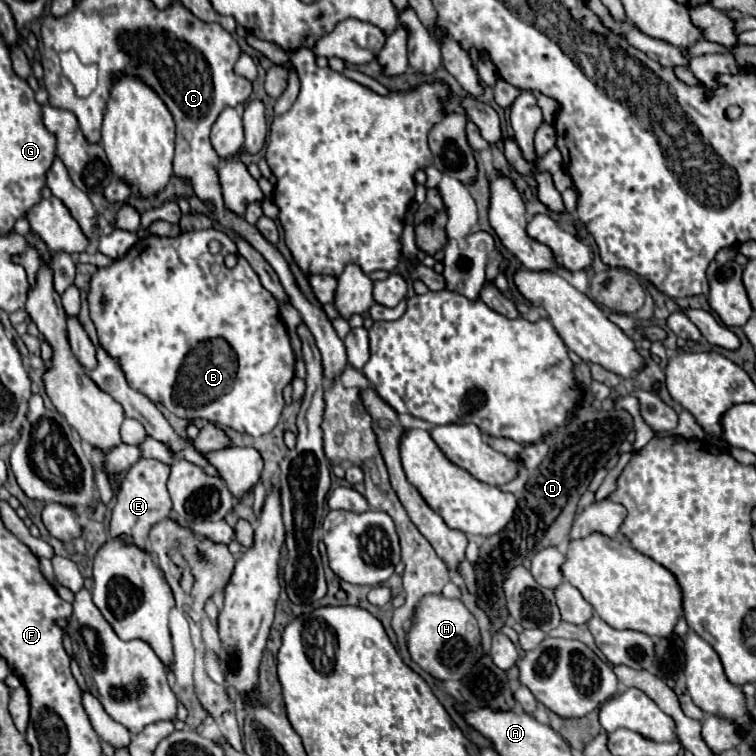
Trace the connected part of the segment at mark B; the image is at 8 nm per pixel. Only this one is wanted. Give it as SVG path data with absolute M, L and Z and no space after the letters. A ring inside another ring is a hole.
M202 229L172 239L156 235L140 239L122 259L92 275L88 305L102 347L120 359L128 383L154 403L162 403L178 417L200 417L252 437L266 435L276 427L286 405L282 389L294 377L294 351L276 299L264 291L258 275L224 231ZM212 239L222 243L220 255L208 251ZM228 253L238 257L234 269L224 265Z

